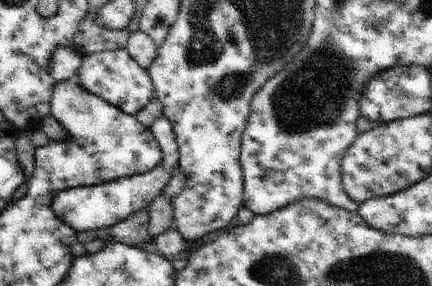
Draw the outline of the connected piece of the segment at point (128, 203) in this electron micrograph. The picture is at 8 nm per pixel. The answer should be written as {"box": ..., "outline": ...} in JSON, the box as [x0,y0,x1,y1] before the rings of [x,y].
{"box":[52,114,179,232],"outline":[[[162,114],[150,127],[152,134],[157,136],[160,142],[161,152],[163,152],[163,162],[141,175],[129,176],[129,178],[119,178],[113,182],[103,182],[103,184],[91,187],[75,187],[73,190],[63,190],[61,194],[55,196],[52,202],[52,209],[59,220],[63,220],[69,228],[75,232],[83,232],[101,229],[116,225],[118,222],[131,216],[133,212],[149,208],[149,204],[159,196],[165,185],[179,167],[179,147],[175,140],[173,124]]]}

